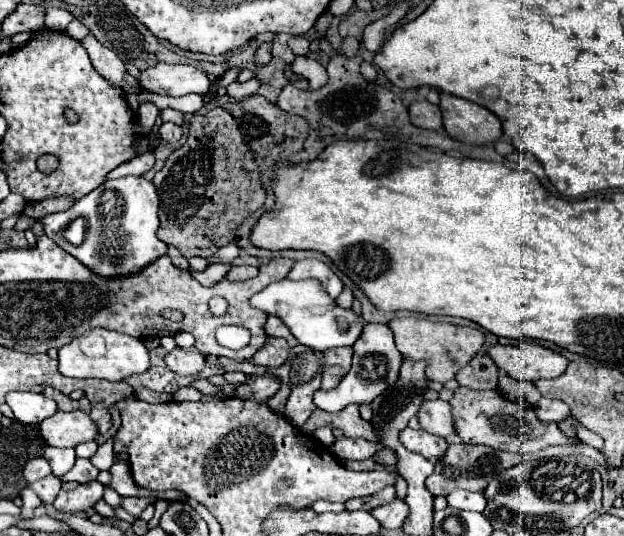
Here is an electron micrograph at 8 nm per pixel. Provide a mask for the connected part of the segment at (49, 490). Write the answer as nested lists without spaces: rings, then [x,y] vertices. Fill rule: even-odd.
[[[49,474],[49,476],[37,480],[37,482],[29,484],[29,486],[31,486],[37,494],[41,494],[43,504],[49,504],[49,502],[53,502],[55,496],[59,494],[59,490],[61,490],[61,480],[59,480],[55,474]]]

